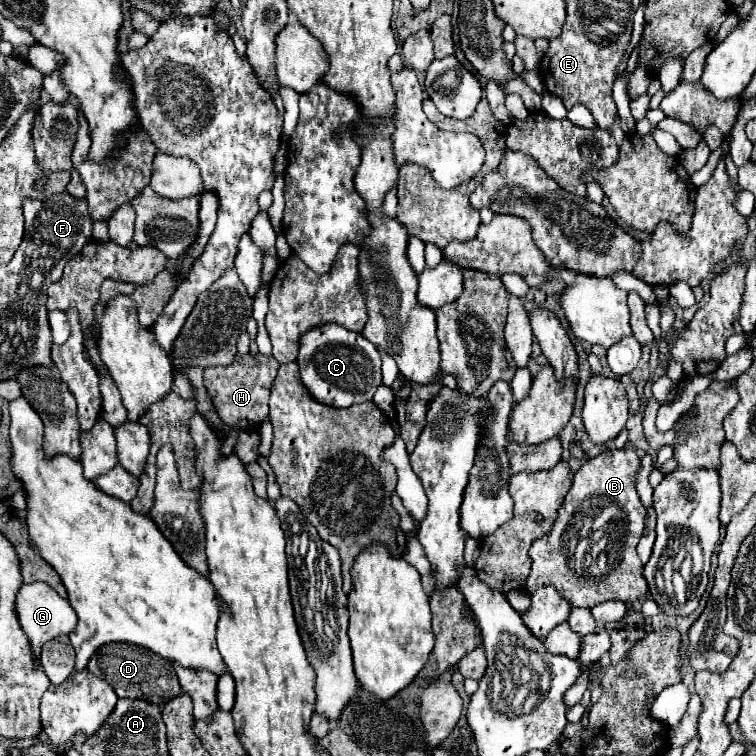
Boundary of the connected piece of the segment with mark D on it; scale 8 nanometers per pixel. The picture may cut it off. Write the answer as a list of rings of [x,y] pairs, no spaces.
[[[106,644],[98,648],[88,662],[88,670],[106,680],[120,698],[144,698],[152,704],[166,704],[182,692],[172,662],[132,644]]]

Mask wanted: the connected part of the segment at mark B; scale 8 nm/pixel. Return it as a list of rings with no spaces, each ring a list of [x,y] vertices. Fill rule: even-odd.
[[[614,448],[588,460],[574,474],[572,488],[558,510],[552,532],[530,546],[532,570],[526,580],[528,592],[552,584],[564,600],[580,608],[592,608],[608,600],[634,602],[648,596],[648,582],[636,554],[646,520],[646,508],[636,492],[638,472],[638,454],[632,448]],[[564,536],[568,536],[568,546]]]

